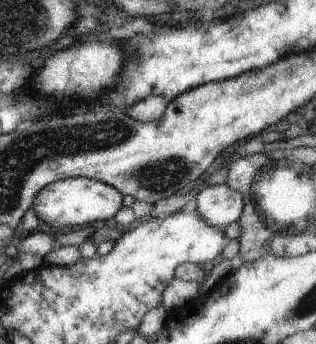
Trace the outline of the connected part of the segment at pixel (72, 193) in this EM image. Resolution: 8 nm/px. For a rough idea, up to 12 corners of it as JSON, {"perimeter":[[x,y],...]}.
{"perimeter":[[70,177],[40,187],[30,207],[58,232],[104,221],[122,206],[111,185]]}

